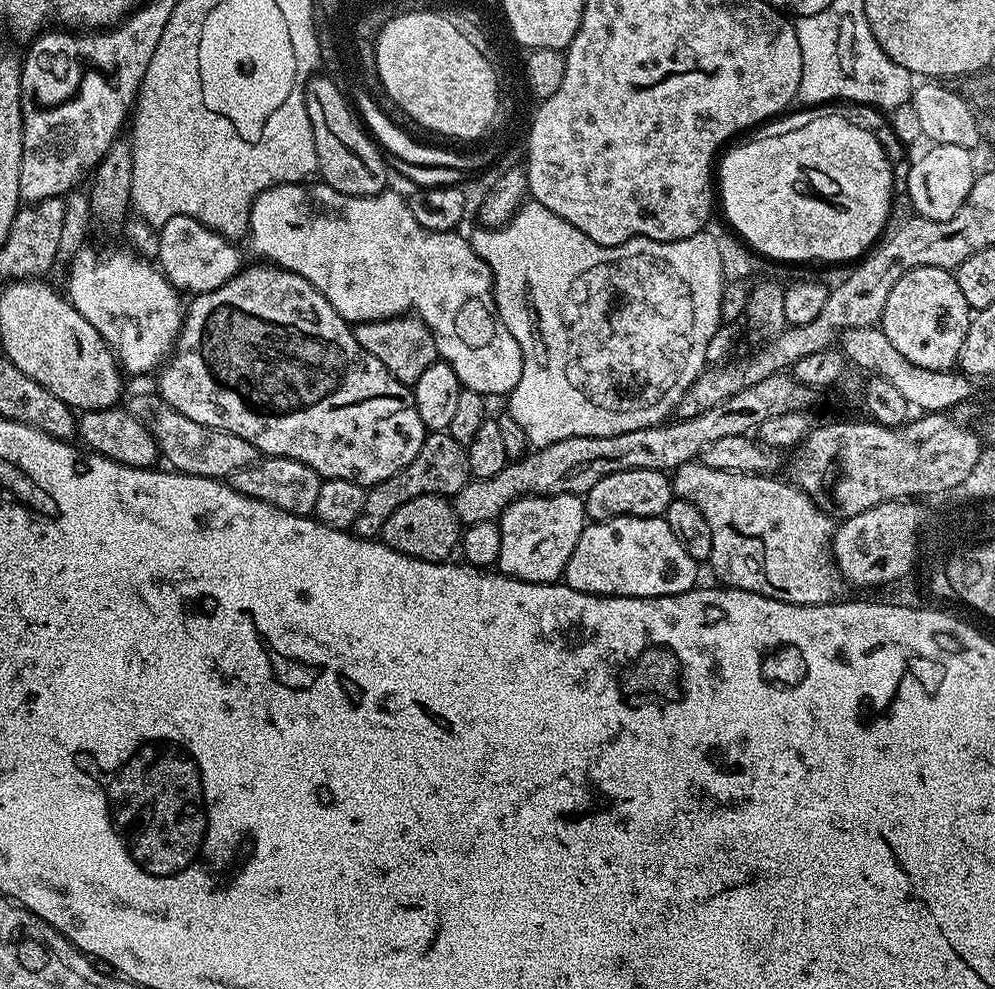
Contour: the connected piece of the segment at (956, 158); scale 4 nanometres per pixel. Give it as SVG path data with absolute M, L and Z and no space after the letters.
M932 144L929 149L929 152L922 153L913 162L912 169L908 172L908 200L912 203L911 211L931 220L954 218L954 214L962 210L962 202L966 202L966 194L970 194L972 184L977 178L970 164L969 149L945 144Z

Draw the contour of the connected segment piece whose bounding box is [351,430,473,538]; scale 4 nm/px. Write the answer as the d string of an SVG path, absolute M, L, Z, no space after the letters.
M446 430L429 431L424 437L422 450L418 450L410 466L367 489L362 514L358 514L358 518L352 523L351 531L365 538L379 537L384 531L386 518L390 518L390 514L394 514L398 506L410 502L410 498L422 498L426 494L455 498L458 490L462 490L462 486L466 486L471 479L473 475L467 447L458 443Z

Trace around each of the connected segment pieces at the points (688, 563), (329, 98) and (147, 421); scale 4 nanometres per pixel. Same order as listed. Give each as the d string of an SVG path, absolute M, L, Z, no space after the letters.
M619 516L613 520L597 520L585 523L582 538L570 554L563 579L574 590L590 592L593 596L677 596L697 587L696 568L698 562L686 554L682 542L674 538L674 530L663 516Z
M328 74L313 75L304 87L304 101L310 126L314 130L319 179L347 196L377 196L385 191L389 187L385 153L366 131L341 85Z
M140 392L137 396L129 395L126 400L126 407L138 422L150 430L154 438L159 455L169 460L171 467L177 472L185 472L191 476L205 476L215 480L224 480L234 474L234 470L242 470L246 466L256 463L258 453L256 447L246 438L238 438L238 434L230 434L226 430L218 430L206 426L202 422L194 422L186 418L186 414L178 414L158 394L147 396Z

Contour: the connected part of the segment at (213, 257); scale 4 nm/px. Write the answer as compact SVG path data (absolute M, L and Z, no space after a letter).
M172 216L165 224L159 225L158 231L158 267L172 287L181 293L199 294L214 290L235 276L242 267L237 245L194 218Z

